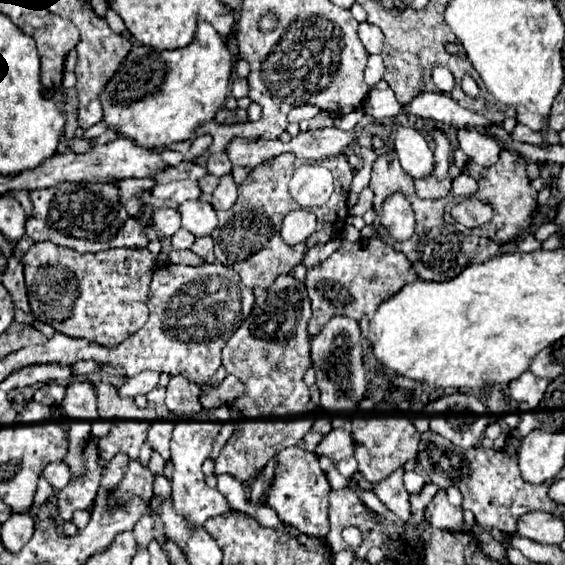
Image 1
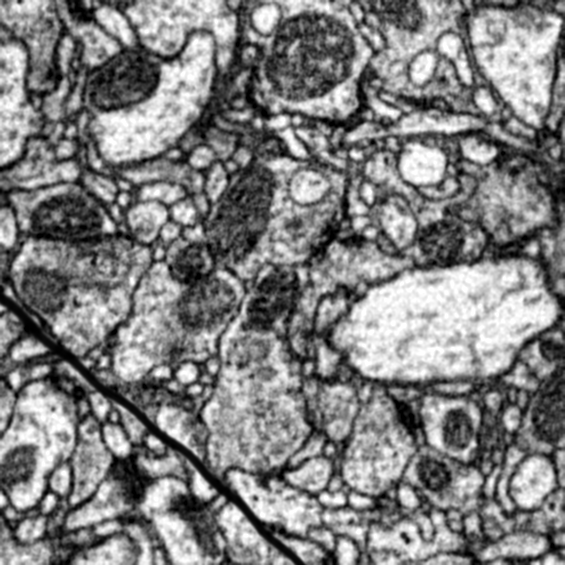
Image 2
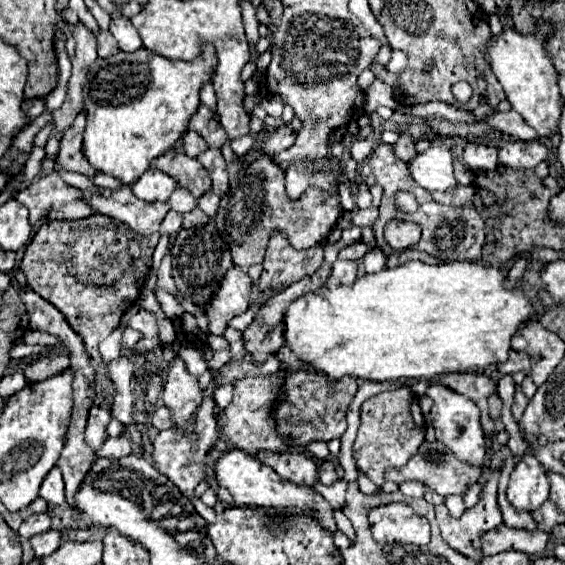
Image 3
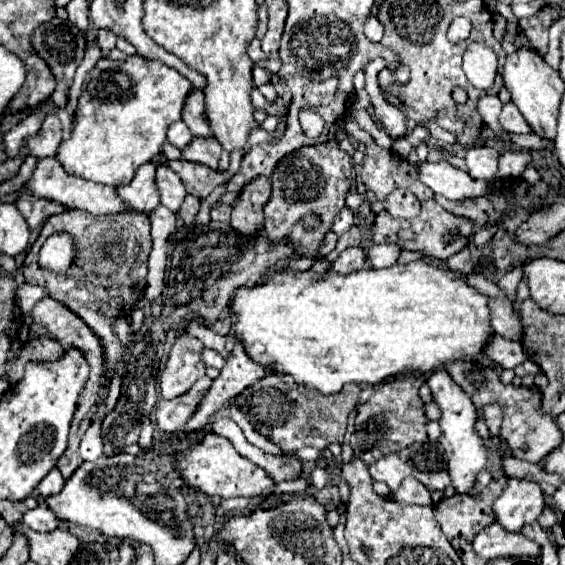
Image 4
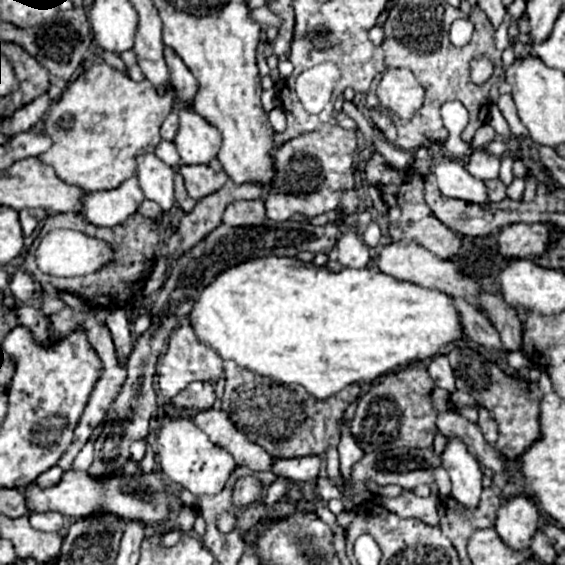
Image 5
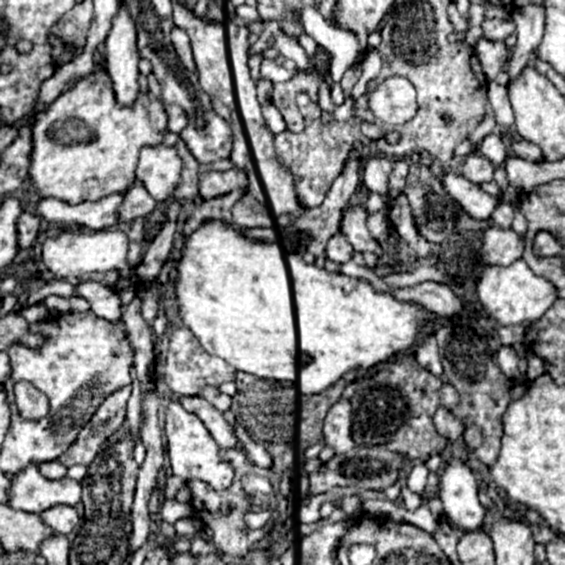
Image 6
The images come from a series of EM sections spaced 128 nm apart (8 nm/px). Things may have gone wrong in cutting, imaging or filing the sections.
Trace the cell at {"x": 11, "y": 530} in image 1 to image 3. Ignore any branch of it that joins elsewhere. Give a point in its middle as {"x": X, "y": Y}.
{"x": 37, "y": 524}

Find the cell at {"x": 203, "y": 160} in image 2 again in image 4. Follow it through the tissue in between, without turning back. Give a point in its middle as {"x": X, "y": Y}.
{"x": 180, "y": 135}

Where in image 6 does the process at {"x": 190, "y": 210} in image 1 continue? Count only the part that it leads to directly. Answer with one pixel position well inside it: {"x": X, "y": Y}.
{"x": 158, "y": 168}

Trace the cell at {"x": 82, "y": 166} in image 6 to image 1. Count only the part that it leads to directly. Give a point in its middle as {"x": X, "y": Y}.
{"x": 159, "y": 98}

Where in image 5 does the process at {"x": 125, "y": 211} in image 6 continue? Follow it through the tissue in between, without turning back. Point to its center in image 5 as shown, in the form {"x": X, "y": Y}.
{"x": 149, "y": 209}

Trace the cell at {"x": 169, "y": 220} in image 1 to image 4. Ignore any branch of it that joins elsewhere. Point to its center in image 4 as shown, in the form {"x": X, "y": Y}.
{"x": 51, "y": 181}

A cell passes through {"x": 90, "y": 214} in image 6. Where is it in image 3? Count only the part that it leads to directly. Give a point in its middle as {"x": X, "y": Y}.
{"x": 153, "y": 186}

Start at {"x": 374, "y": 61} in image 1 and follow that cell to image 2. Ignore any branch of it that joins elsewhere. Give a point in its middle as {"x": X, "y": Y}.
{"x": 370, "y": 96}

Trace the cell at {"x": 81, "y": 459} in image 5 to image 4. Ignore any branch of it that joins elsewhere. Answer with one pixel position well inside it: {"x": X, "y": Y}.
{"x": 92, "y": 447}

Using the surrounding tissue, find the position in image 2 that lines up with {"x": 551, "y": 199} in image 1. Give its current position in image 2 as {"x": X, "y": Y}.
{"x": 549, "y": 193}

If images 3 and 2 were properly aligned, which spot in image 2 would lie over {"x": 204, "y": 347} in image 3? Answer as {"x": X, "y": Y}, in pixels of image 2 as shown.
{"x": 199, "y": 353}

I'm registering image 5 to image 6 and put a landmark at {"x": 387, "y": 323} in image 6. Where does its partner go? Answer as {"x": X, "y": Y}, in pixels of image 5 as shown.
{"x": 395, "y": 322}

